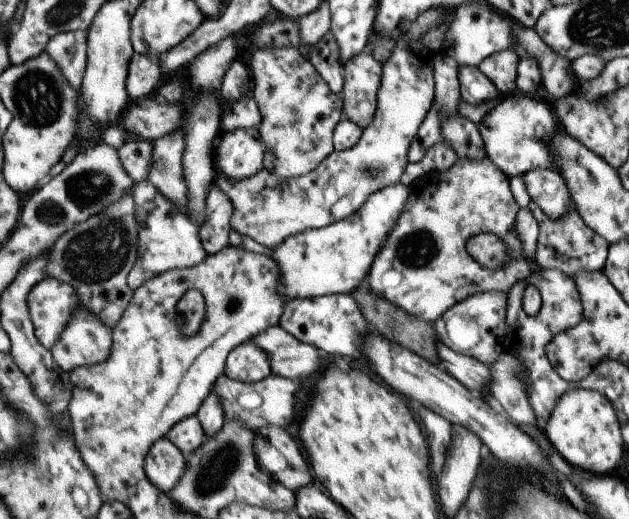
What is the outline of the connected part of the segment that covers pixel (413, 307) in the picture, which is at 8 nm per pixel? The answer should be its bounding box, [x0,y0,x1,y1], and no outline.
[365,157,538,323]

